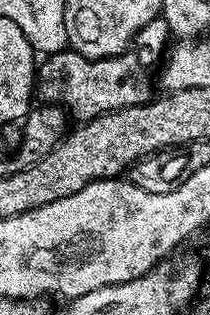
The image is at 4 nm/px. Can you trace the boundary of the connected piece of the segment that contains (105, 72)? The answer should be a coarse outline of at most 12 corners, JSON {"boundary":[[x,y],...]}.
{"boundary":[[70,49],[36,70],[41,101],[86,121],[147,103],[147,84]]}

